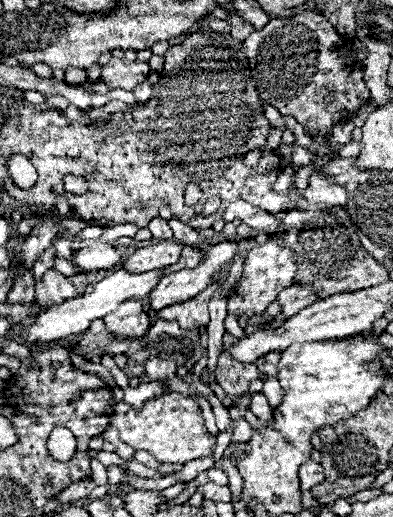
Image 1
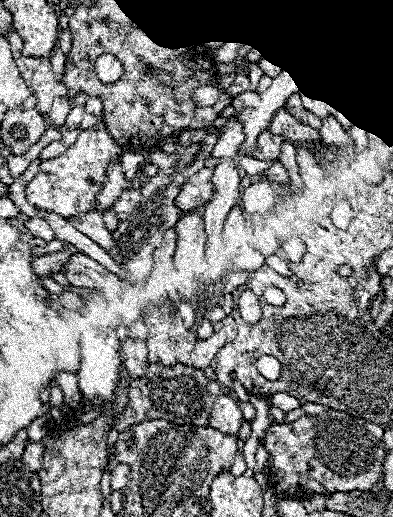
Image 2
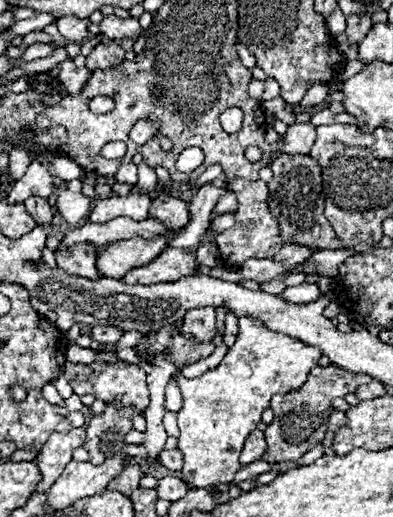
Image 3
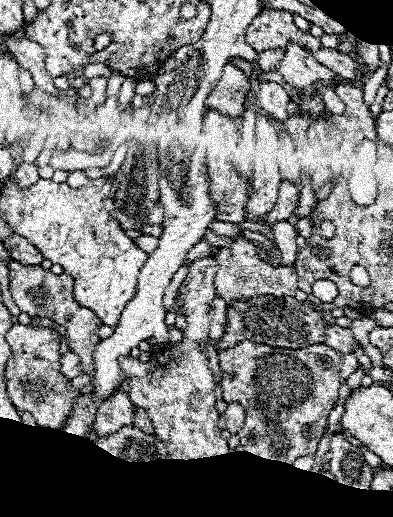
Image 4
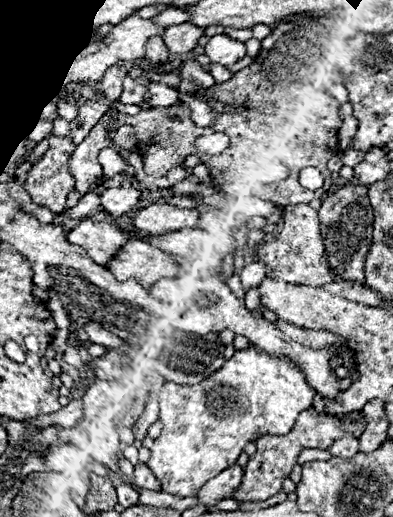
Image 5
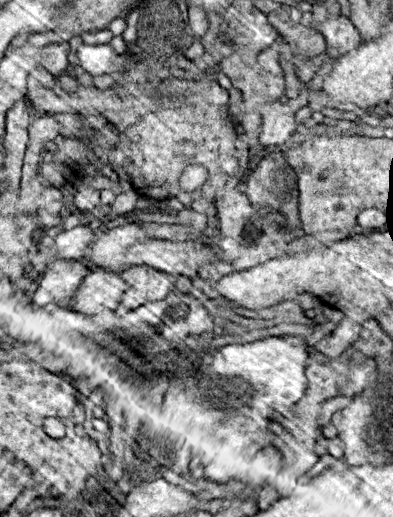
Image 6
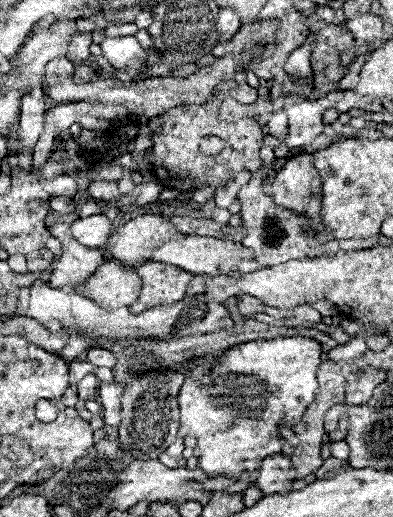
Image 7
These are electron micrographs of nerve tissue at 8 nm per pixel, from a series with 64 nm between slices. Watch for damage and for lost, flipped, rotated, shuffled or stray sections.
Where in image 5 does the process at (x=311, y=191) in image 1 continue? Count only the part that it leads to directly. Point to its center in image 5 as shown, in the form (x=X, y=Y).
(x=374, y=169)

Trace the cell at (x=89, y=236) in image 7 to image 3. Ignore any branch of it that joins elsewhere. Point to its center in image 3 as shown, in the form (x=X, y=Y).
(x=74, y=206)

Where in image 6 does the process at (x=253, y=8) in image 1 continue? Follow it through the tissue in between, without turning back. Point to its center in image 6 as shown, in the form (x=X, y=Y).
(x=198, y=19)

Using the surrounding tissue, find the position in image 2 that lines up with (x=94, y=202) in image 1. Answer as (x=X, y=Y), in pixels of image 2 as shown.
(x=320, y=213)

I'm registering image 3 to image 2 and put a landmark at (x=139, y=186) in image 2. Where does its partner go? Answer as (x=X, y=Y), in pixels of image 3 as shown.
(x=92, y=326)

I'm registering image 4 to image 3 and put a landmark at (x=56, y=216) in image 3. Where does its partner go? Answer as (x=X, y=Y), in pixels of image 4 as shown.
(x=266, y=76)

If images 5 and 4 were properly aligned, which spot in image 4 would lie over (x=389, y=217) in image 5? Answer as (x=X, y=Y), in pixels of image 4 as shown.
(x=302, y=365)

